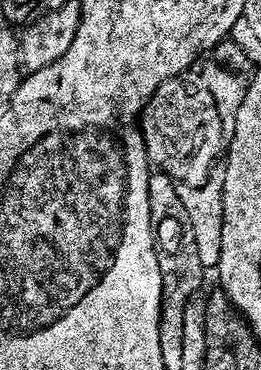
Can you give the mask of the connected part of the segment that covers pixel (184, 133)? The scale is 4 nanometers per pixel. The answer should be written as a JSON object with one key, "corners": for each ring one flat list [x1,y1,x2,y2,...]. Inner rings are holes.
{"corners":[[171,78,153,92,139,120,149,163,184,188,199,186,213,173,216,157,226,146,226,122,214,104,214,96,199,81],[225,122,225,126,224,126]]}

